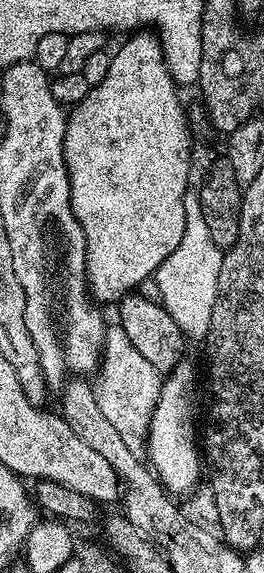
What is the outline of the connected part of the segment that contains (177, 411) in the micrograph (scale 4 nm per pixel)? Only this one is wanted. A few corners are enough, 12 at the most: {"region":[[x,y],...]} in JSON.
{"region":[[193,372],[162,379],[147,460],[170,493],[203,472],[193,425]]}

